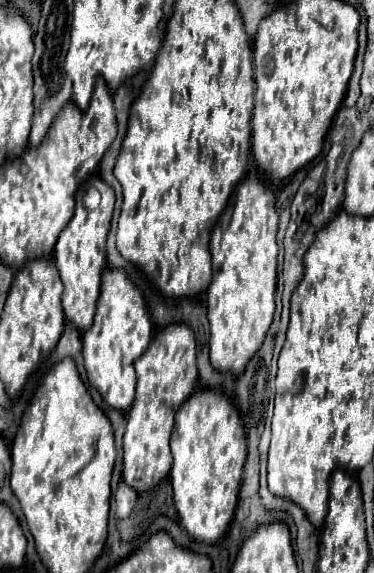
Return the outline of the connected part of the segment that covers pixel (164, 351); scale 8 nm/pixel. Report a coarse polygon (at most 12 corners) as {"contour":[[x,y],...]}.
{"contour":[[159,330],[137,358],[123,480],[143,492],[173,462],[177,406],[195,390],[195,336]]}

